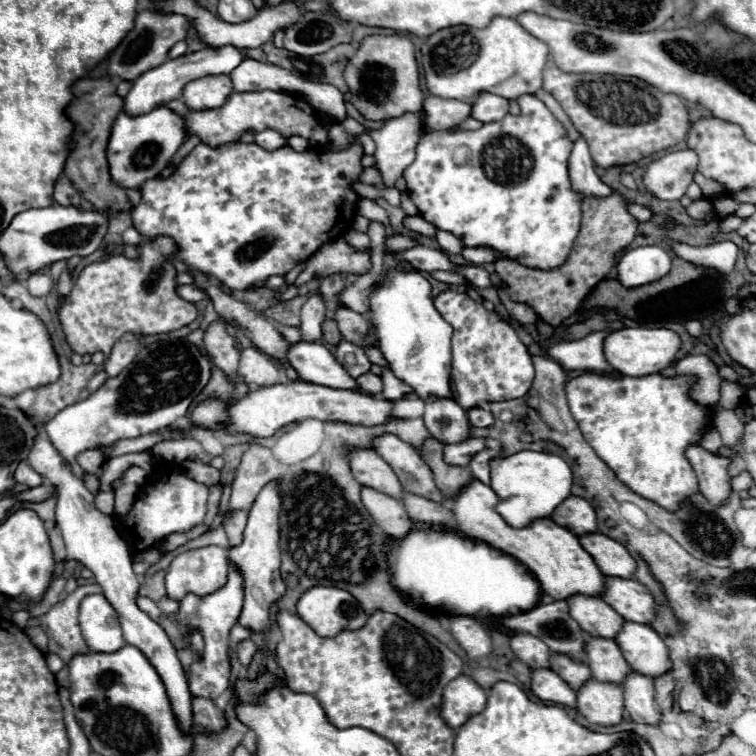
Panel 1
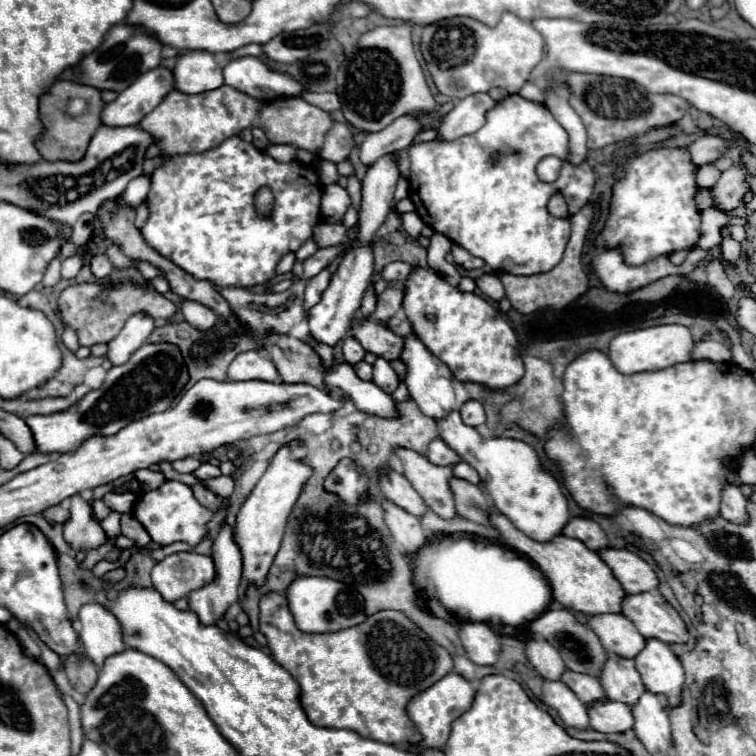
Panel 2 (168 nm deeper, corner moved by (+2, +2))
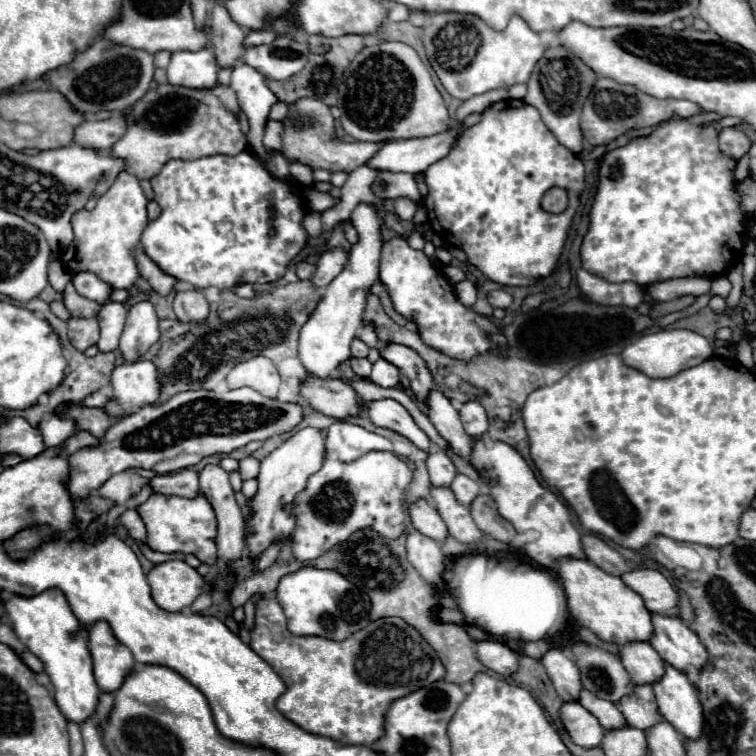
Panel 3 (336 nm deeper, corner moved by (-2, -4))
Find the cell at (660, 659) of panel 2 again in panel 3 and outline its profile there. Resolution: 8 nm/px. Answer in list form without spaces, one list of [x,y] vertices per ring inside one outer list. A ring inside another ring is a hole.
[[[666,665],[666,675],[654,685],[654,695],[662,717],[678,733],[682,733],[686,739],[698,739],[702,735],[702,705],[694,685],[684,673]]]

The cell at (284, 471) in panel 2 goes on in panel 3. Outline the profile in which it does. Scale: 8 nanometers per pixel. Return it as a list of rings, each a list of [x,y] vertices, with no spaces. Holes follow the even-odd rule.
[[[304,427],[276,447],[262,459],[258,475],[258,493],[252,499],[252,517],[248,521],[250,535],[246,547],[252,559],[256,559],[274,539],[288,537],[292,533],[292,499],[306,487],[308,475],[316,473],[324,463],[324,433],[316,427]]]

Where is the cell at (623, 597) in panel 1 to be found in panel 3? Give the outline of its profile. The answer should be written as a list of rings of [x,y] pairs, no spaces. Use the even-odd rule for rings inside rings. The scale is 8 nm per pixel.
[[[652,613],[654,635],[650,645],[658,655],[674,669],[686,673],[690,667],[702,671],[708,663],[706,647],[700,643],[698,635],[692,633],[680,617],[662,617]]]

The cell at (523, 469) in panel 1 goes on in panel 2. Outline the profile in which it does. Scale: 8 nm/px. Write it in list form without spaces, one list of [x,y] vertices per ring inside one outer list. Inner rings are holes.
[[[450,411],[446,417],[436,421],[440,439],[452,447],[464,461],[468,461],[482,477],[482,485],[486,493],[492,497],[494,507],[504,513],[512,525],[516,525],[522,533],[530,533],[534,541],[548,541],[548,537],[556,537],[562,533],[562,527],[568,523],[570,511],[566,503],[566,495],[562,491],[560,481],[544,469],[538,453],[524,441],[518,439],[488,439],[482,441],[474,427],[464,425],[458,411]]]

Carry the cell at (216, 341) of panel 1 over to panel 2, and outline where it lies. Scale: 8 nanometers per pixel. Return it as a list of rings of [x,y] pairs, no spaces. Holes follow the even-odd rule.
[[[184,301],[182,313],[184,313],[186,321],[198,331],[210,331],[218,323],[218,315],[212,309],[208,309],[196,301]]]

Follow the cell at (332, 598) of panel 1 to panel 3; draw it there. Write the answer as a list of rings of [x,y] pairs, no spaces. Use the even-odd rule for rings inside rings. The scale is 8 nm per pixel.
[[[302,567],[284,575],[276,589],[276,601],[282,605],[288,619],[288,629],[294,635],[318,635],[334,641],[344,641],[354,631],[370,623],[370,599],[344,575],[332,569]]]

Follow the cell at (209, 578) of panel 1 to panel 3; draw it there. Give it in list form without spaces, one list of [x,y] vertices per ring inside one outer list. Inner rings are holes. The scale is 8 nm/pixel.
[[[166,561],[154,565],[148,573],[152,599],[164,611],[184,611],[204,589],[204,579],[184,561]]]

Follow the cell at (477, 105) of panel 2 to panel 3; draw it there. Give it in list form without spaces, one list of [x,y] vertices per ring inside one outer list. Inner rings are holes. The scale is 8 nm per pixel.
[[[454,125],[450,131],[424,137],[424,139],[398,139],[386,141],[382,147],[366,161],[370,169],[392,171],[392,173],[422,173],[428,165],[446,157],[454,145],[454,139],[460,131],[460,125]]]

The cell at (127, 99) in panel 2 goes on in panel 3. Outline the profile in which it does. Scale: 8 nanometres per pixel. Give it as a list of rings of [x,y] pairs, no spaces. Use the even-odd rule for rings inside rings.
[[[120,113],[114,119],[108,121],[82,121],[74,129],[74,143],[84,147],[84,149],[94,149],[94,151],[108,151],[116,139],[124,135],[124,113]]]

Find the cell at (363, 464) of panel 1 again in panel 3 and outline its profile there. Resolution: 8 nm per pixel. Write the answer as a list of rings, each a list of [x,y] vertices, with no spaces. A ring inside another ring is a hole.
[[[420,499],[416,501],[414,505],[410,505],[410,519],[412,519],[412,525],[416,531],[420,531],[422,535],[438,541],[438,543],[444,543],[448,539],[448,529],[446,529],[446,523],[442,521],[442,517],[438,515],[436,507],[426,501],[426,499]]]

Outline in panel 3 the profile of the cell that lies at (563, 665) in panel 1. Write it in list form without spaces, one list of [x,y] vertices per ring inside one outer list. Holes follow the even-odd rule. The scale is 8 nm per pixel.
[[[582,691],[578,703],[580,703],[582,707],[586,707],[586,709],[600,721],[600,725],[602,725],[606,731],[626,727],[626,719],[624,719],[624,715],[620,713],[620,709],[618,709],[616,703],[608,703],[608,701],[604,701],[604,699],[596,699],[596,695],[592,695],[590,691]]]

